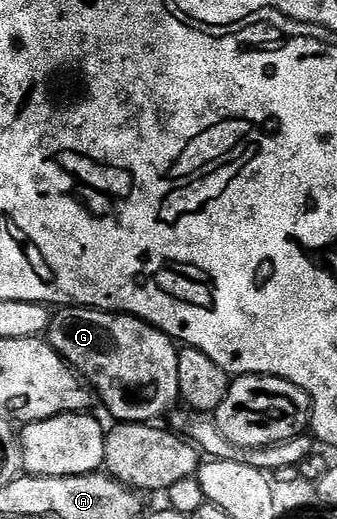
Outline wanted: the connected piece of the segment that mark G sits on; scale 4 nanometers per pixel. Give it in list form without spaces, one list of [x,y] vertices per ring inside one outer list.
[[[64,307],[55,310],[46,326],[44,338],[62,360],[73,371],[78,372],[88,384],[91,392],[106,406],[108,414],[118,423],[153,424],[163,415],[169,416],[179,406],[180,369],[175,340],[165,335],[159,327],[145,323],[134,315],[123,315],[112,311],[99,311],[93,307]]]

